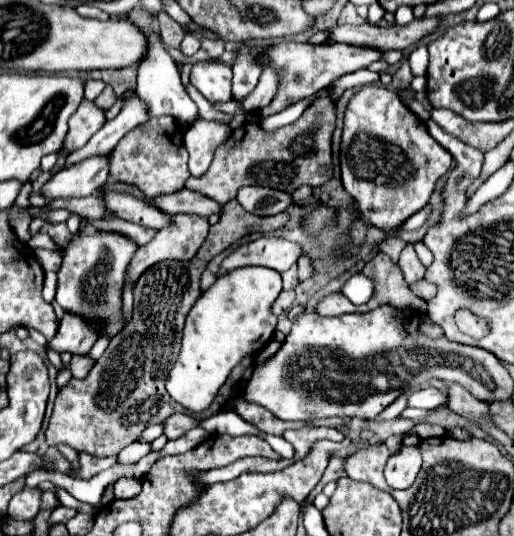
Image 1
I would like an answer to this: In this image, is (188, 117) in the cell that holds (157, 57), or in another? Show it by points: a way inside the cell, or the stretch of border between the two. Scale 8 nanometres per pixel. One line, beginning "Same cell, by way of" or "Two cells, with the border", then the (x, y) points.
Same cell, by way of (164, 88)

